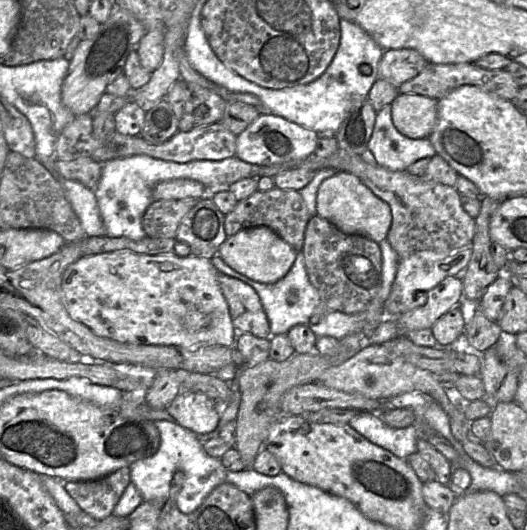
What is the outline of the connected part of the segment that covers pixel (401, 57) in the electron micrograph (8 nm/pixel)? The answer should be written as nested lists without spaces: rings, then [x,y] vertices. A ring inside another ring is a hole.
[[[413,49],[384,50],[379,63],[378,78],[399,87],[417,76],[427,64],[427,60]]]

